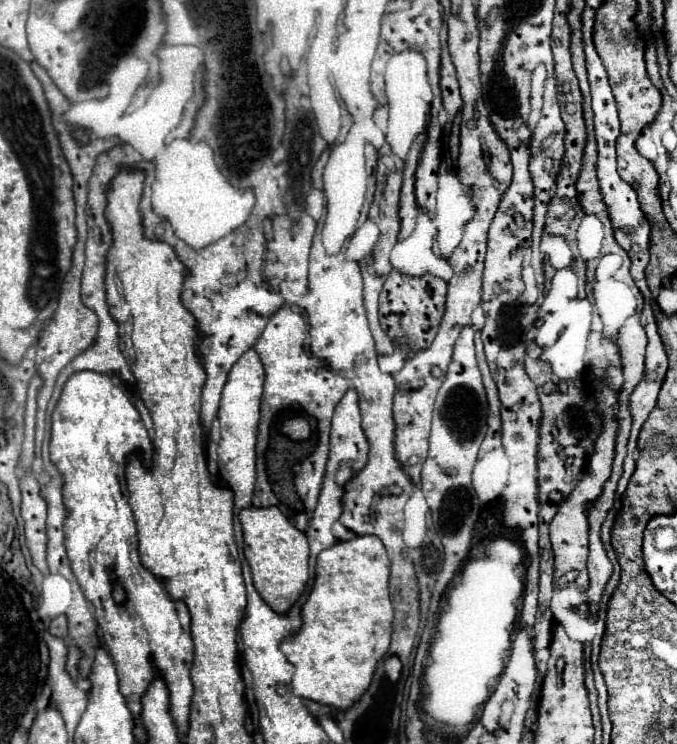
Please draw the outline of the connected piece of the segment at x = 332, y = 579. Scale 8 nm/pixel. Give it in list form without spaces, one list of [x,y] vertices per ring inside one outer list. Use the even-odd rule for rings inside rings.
[[[363,535],[351,541],[339,541],[335,547],[321,551],[317,557],[313,591],[303,605],[303,627],[291,643],[281,645],[285,659],[295,665],[295,675],[291,681],[293,693],[297,697],[335,707],[337,711],[347,711],[347,707],[361,699],[373,681],[377,663],[387,655],[393,615],[395,613],[389,599],[389,557],[379,537]]]

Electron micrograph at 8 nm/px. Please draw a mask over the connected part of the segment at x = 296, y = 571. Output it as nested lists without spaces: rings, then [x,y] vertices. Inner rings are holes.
[[[247,507],[239,513],[243,525],[243,553],[253,573],[253,585],[263,595],[263,601],[279,615],[285,615],[303,595],[309,581],[309,545],[305,533],[297,531],[289,519],[277,509]]]

